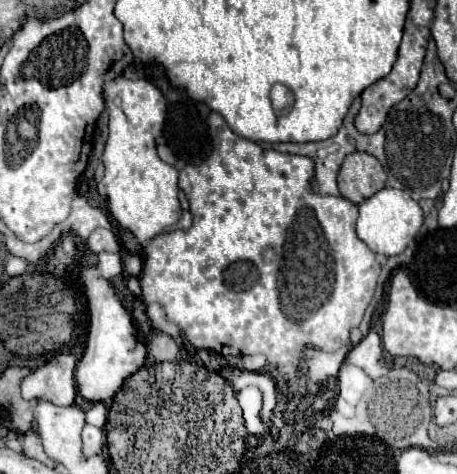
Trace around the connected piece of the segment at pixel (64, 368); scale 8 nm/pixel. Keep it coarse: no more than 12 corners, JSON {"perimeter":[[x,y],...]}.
{"perimeter":[[60,353],[22,381],[24,399],[76,401],[78,357]]}

